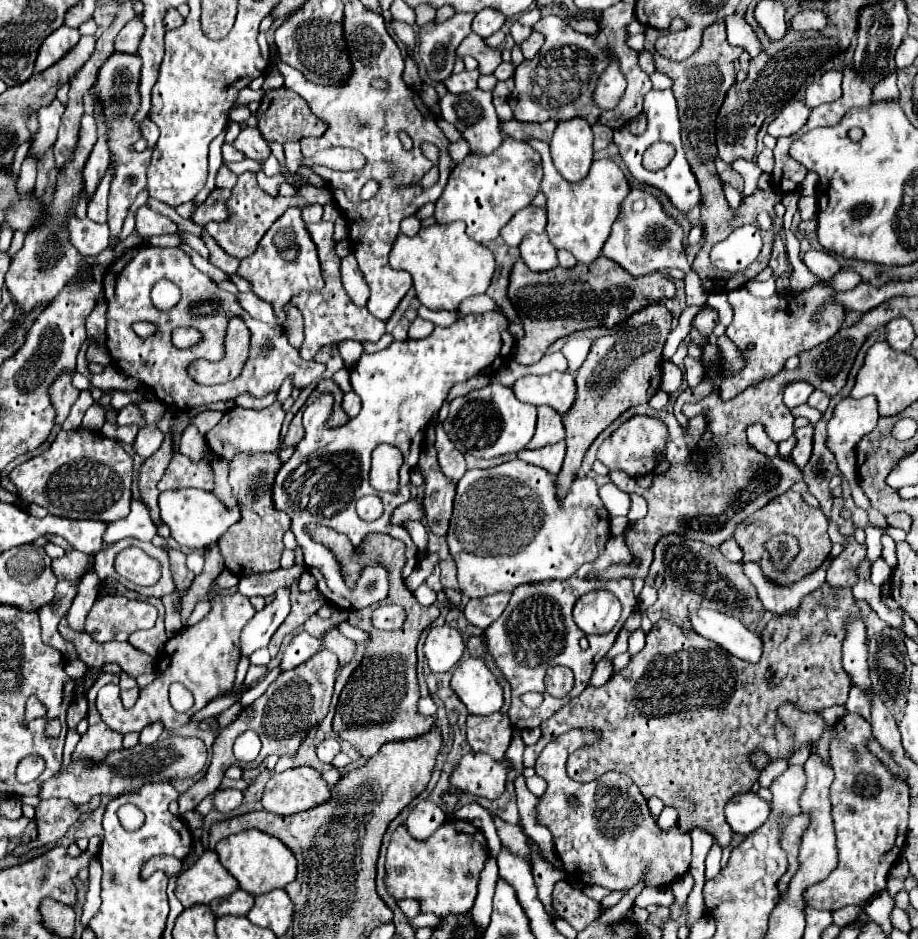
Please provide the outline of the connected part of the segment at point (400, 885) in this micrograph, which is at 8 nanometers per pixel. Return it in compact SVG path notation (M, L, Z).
M447 819L429 839L417 841L409 835L405 825L399 825L387 847L385 859L385 887L395 899L415 899L421 913L447 915L467 913L477 895L479 873L489 857L487 841L471 821Z

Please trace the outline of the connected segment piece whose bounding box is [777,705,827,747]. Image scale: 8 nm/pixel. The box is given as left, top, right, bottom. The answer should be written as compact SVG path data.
M781 705L777 709L777 715L781 717L781 721L785 725L789 725L795 733L795 747L799 743L811 743L811 741L819 741L821 735L827 729L827 723L823 717L819 715L807 715L807 713L799 713L793 705Z

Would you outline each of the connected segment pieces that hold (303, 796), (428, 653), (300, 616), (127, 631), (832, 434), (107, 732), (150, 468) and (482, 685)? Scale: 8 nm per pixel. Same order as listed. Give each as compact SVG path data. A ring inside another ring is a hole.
M295 767L275 773L263 791L263 807L277 815L311 809L331 797L329 785L313 767Z
M451 625L431 627L425 641L425 657L433 673L449 671L463 655L465 643L461 633Z
M297 583L291 587L291 613L289 617L283 621L283 625L275 631L275 635L271 637L269 649L271 649L271 657L277 655L281 641L287 633L291 633L293 629L297 629L299 625L303 625L313 613L317 613L323 605L327 603L327 599L323 595L319 595L319 591L311 591L311 593L301 593L297 589Z
M105 595L98 597L88 613L85 631L99 643L107 641L127 641L127 637L139 629L151 629L157 621L157 609L139 599L127 599L123 595Z
M845 397L843 401L839 401L833 409L833 415L827 423L827 447L831 449L831 453L837 457L837 463L839 463L839 469L841 473L849 479L851 483L852 497L857 507L860 507L868 512L869 521L872 526L886 529L888 523L886 518L878 512L876 509L871 507L871 504L863 490L857 484L857 473L855 473L855 447L857 443L861 441L863 435L871 433L875 429L879 421L879 413L877 413L877 401L873 397L863 397L863 399L851 399L851 397Z
M99 677L89 691L85 693L87 701L89 701L89 713L87 713L87 721L89 721L89 729L81 735L81 741L77 743L71 759L73 761L91 761L91 763L101 763L111 751L121 751L121 735L111 731L103 719L99 717L99 711L95 707L95 697L97 697L97 689L101 689L107 683L115 683L113 677Z
M165 437L161 449L151 455L149 459L145 459L145 463L141 465L141 473L139 473L139 491L143 495L143 501L149 505L151 511L151 519L159 521L159 507L157 507L157 483L161 481L169 461L173 457L173 445L171 445L171 437Z
M479 659L463 661L451 679L453 691L473 715L489 715L503 707L503 689L489 667Z

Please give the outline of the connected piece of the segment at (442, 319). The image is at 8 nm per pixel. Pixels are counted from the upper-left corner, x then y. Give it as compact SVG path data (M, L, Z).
M419 307L417 315L423 317L423 319L427 319L427 321L431 321L433 325L449 325L449 323L457 321L455 311L431 311L427 307Z

